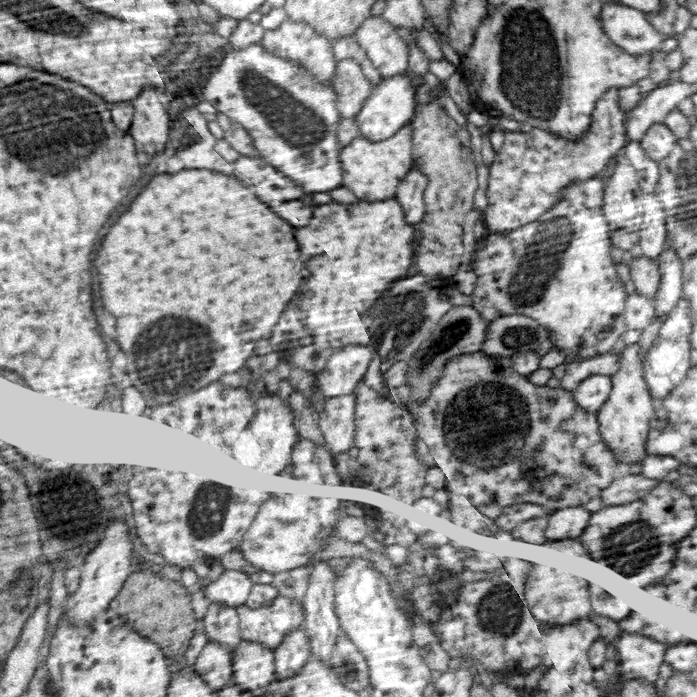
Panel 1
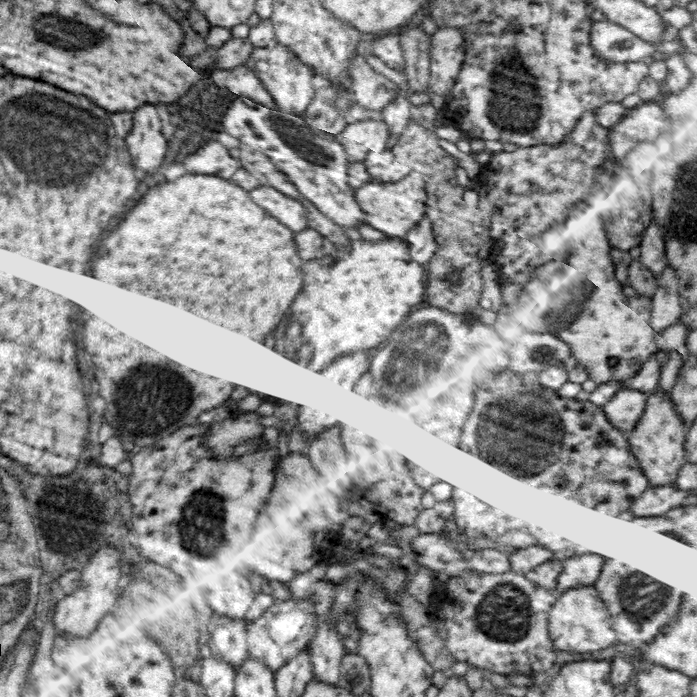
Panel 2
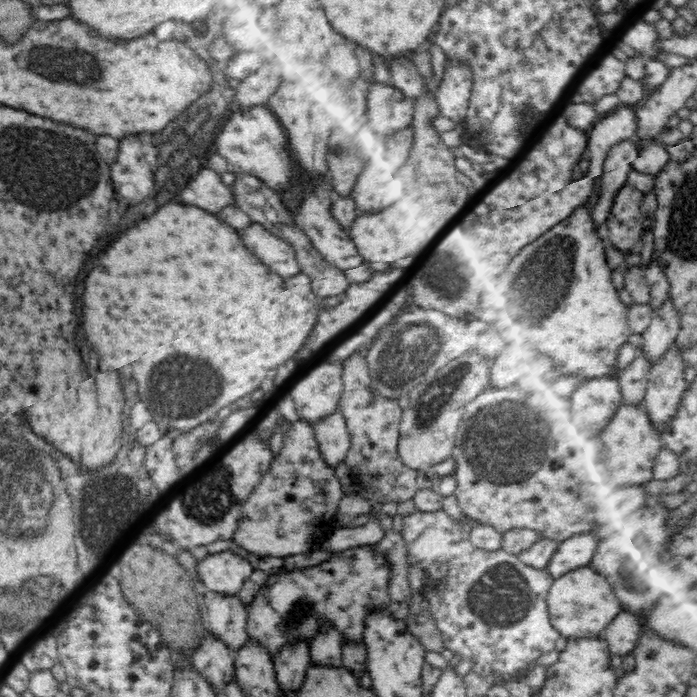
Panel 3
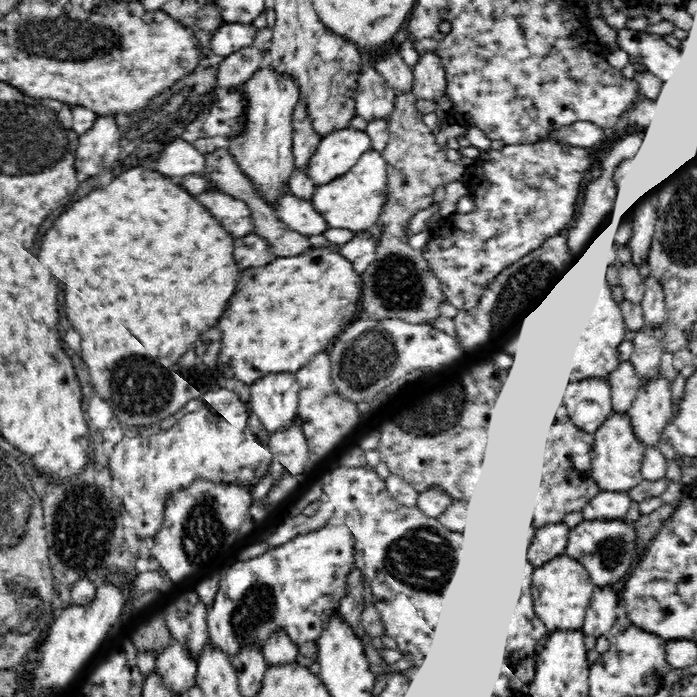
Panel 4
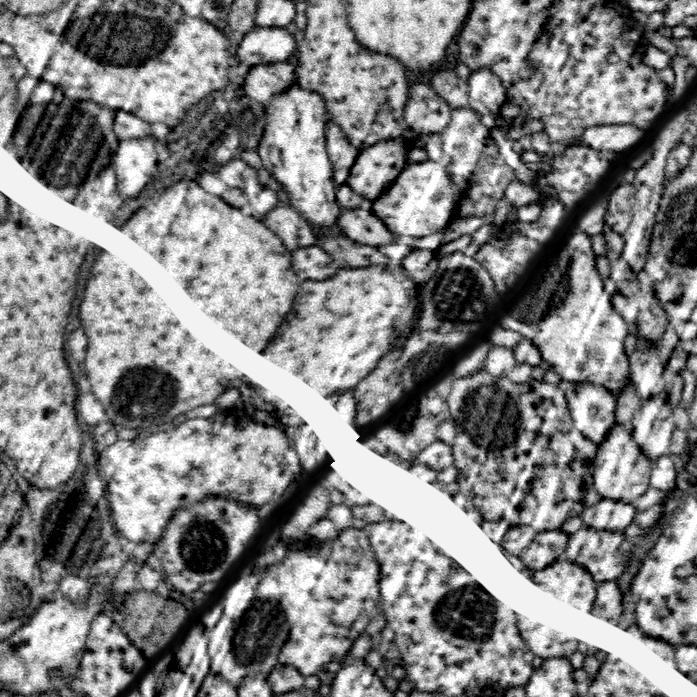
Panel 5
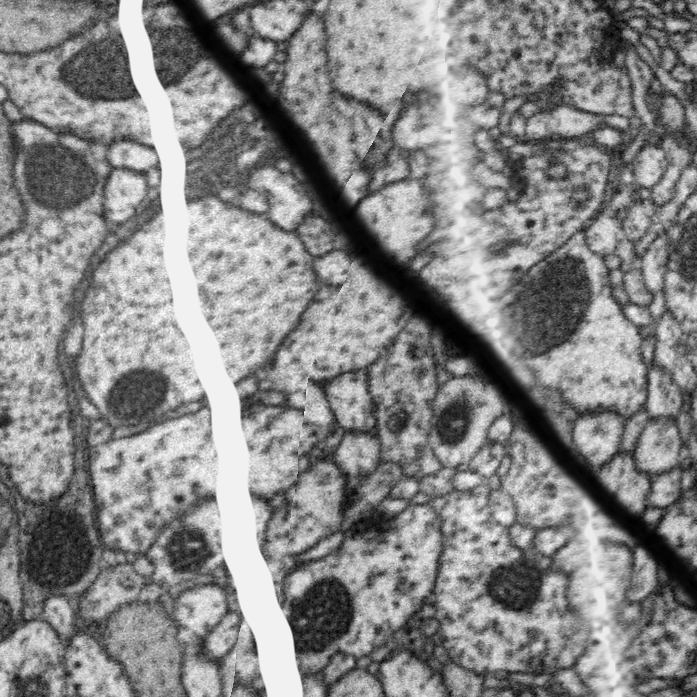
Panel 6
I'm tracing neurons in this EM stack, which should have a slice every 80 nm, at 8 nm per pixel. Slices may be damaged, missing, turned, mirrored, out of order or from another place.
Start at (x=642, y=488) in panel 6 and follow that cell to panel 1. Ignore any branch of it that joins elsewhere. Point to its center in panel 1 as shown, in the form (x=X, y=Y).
(x=624, y=423)

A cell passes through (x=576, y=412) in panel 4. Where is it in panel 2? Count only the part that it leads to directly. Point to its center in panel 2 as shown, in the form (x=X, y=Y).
(x=626, y=408)

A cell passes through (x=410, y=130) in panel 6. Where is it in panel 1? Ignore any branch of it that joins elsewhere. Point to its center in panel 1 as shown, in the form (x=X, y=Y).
(x=379, y=39)

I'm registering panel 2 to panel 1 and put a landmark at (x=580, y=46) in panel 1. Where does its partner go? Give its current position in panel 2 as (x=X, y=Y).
(x=566, y=64)

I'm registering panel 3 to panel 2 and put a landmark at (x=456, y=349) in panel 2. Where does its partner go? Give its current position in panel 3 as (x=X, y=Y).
(x=451, y=344)

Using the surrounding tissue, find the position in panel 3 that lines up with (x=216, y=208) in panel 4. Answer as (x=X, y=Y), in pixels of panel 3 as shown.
(x=261, y=250)

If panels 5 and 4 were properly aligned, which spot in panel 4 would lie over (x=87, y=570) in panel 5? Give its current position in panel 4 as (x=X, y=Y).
(x=96, y=582)

